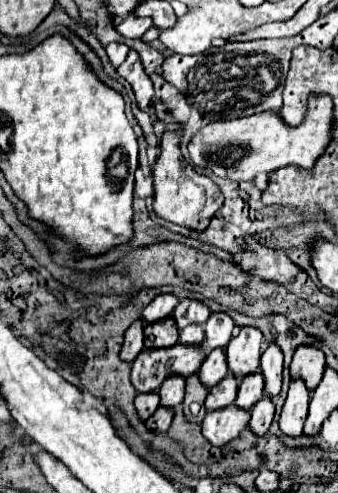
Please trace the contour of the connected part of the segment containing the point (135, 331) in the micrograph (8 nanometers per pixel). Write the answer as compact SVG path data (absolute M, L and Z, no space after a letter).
M136 320L134 324L130 324L130 328L124 334L124 344L122 344L122 352L120 358L126 362L134 362L134 358L138 356L138 352L144 348L144 320Z

